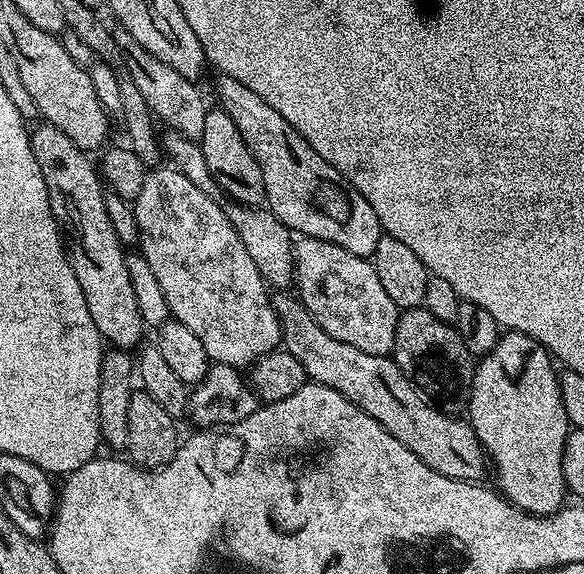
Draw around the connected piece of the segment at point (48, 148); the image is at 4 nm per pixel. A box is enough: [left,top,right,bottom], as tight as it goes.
[30,126,145,348]

